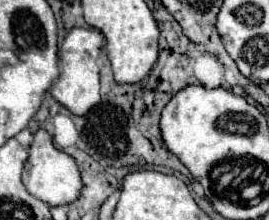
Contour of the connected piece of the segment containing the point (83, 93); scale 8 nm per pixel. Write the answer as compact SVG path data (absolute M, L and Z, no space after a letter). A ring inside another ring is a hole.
M73 28L61 48L59 48L59 60L61 60L61 76L51 88L51 94L55 100L59 100L69 112L83 116L93 106L99 104L99 66L97 58L103 46L103 34L95 28Z

